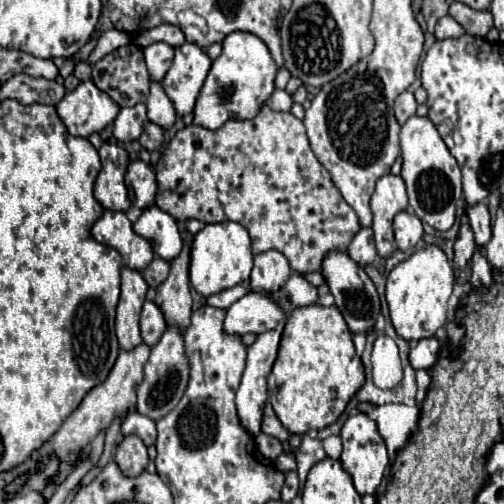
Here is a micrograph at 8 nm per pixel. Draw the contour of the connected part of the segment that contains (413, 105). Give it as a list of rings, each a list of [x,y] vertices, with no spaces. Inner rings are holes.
[[[405,90],[403,94],[397,96],[395,100],[395,118],[399,124],[405,124],[411,116],[415,116],[417,110],[417,102],[413,98],[413,94],[409,90]]]

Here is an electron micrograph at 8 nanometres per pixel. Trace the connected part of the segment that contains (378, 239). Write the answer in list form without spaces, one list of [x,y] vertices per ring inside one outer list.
[[[387,174],[381,176],[377,188],[371,196],[371,210],[373,210],[373,232],[379,256],[387,258],[395,250],[393,242],[393,218],[407,210],[407,192],[405,182],[401,176]]]

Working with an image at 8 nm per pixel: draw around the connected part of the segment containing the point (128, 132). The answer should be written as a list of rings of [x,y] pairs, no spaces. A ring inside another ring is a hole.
[[[137,104],[133,108],[121,108],[113,122],[113,136],[119,142],[133,142],[141,136],[145,124],[145,104]]]

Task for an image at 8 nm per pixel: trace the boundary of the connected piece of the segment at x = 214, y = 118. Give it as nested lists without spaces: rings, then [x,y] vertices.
[[[233,32],[223,40],[223,52],[209,70],[209,76],[193,108],[193,124],[207,130],[219,130],[227,120],[251,120],[275,90],[277,66],[261,38],[249,32]]]

